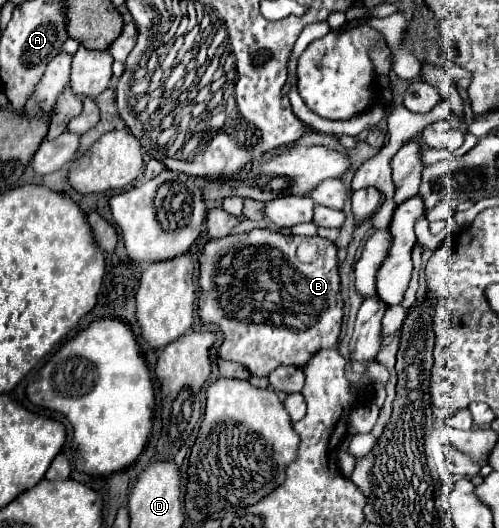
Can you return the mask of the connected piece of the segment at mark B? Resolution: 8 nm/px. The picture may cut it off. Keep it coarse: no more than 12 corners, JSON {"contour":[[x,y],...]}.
{"contour":[[211,239],[199,317],[219,357],[269,377],[339,349],[337,247]]}

